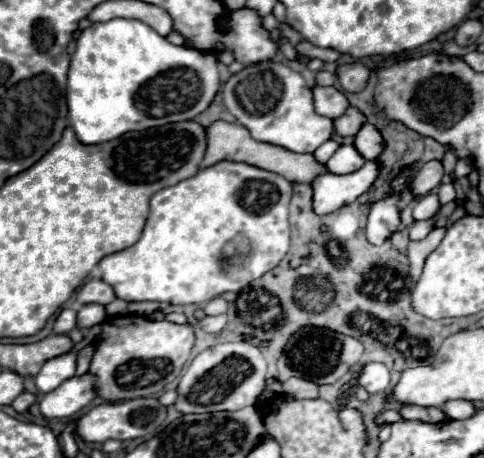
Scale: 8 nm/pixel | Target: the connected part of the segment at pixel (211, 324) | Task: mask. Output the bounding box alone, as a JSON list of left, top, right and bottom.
[200,314,226,332]

